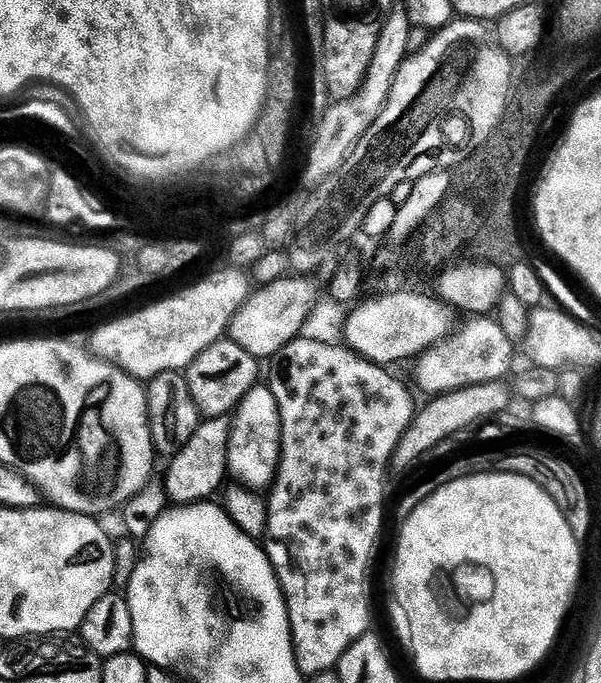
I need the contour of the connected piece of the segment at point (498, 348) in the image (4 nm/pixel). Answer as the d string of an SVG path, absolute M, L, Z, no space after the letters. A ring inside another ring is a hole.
M492 318L469 320L472 321L461 332L453 331L426 349L415 361L416 384L428 398L439 398L463 388L473 388L475 384L500 382L507 374L508 367L512 364L514 344L506 338L502 326Z

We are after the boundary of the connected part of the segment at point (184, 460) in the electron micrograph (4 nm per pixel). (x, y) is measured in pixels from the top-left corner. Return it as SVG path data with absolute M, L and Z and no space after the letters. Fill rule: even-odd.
M214 416L205 419L198 426L198 430L194 430L194 438L190 438L190 442L186 442L186 446L182 446L178 455L171 457L169 464L172 465L168 468L164 488L168 491L169 498L173 500L173 505L187 506L208 502L215 497L212 495L216 491L216 495L221 491L222 485L225 483L224 476L229 475L228 443L231 433L232 426L228 416Z

